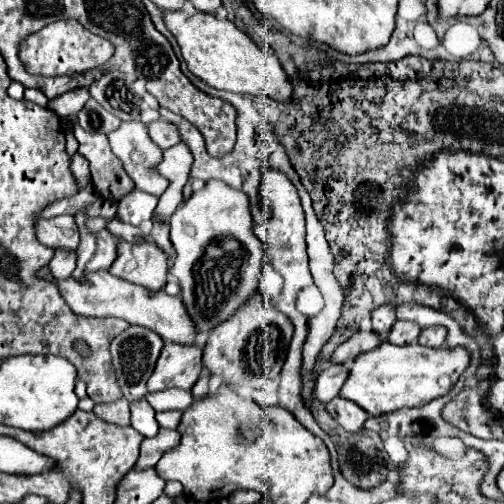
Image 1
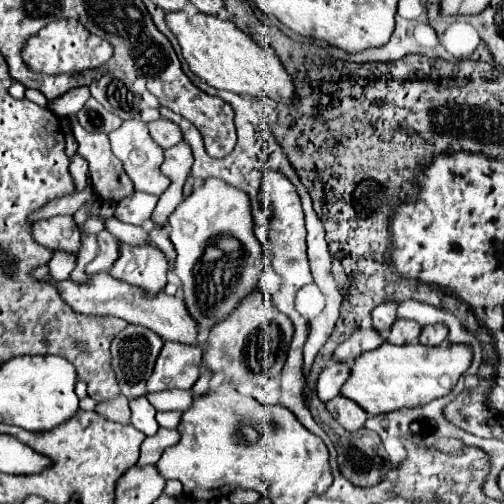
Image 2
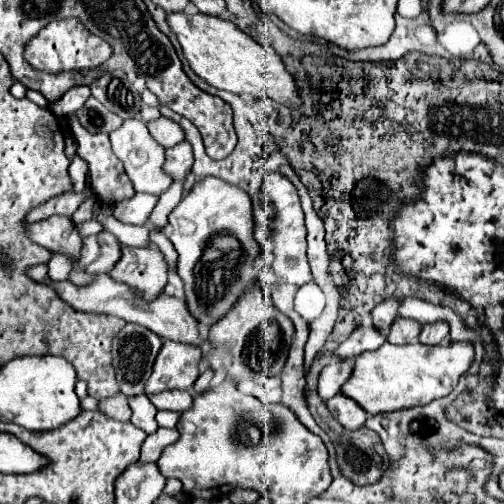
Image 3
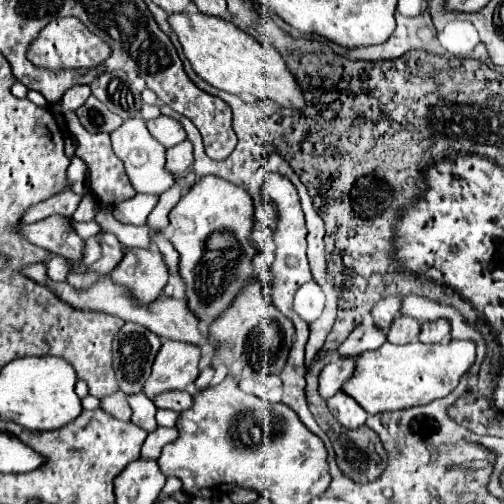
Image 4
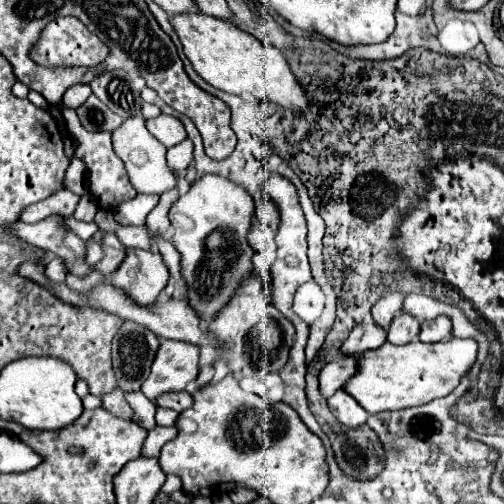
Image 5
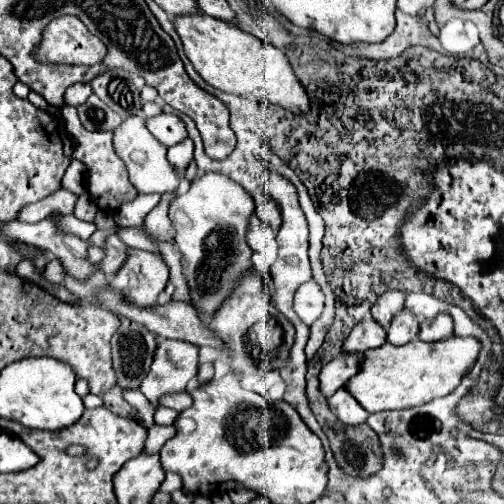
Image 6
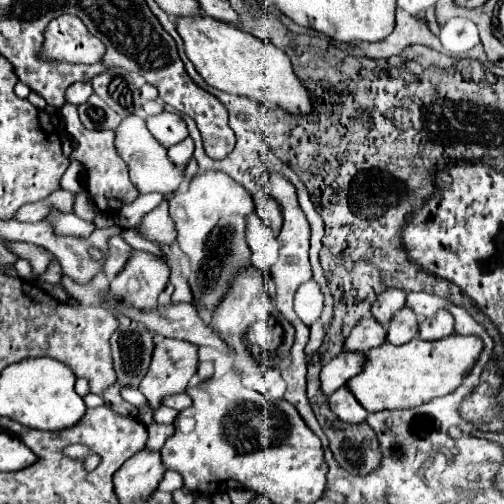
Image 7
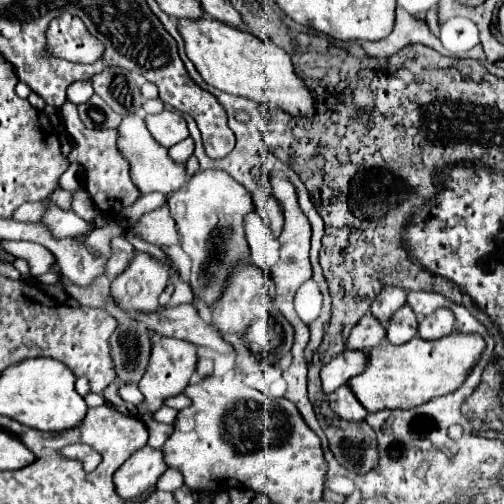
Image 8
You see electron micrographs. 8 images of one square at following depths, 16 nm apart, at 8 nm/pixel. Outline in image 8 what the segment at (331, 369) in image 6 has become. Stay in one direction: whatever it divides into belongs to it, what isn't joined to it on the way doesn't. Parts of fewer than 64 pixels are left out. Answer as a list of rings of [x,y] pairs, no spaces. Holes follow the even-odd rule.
[[[346,348],[342,354],[332,358],[320,372],[322,390],[326,394],[334,392],[340,384],[346,384],[352,376],[364,372],[368,366],[368,352],[366,350],[352,350]]]

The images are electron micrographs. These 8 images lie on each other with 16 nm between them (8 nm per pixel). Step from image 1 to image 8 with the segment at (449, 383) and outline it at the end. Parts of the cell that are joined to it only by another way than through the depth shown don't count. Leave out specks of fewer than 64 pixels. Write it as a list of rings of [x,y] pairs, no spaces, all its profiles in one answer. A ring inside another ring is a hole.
[[[454,330],[438,340],[422,340],[420,336],[416,336],[402,346],[388,344],[384,348],[374,348],[370,352],[368,368],[348,380],[348,384],[368,412],[386,408],[416,408],[436,396],[454,392],[472,372],[484,350],[486,344],[480,334],[462,334]]]

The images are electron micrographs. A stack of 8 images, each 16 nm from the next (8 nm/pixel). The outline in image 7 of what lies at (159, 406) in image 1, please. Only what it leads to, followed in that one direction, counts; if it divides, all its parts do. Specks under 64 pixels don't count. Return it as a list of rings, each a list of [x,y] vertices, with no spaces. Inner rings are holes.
[[[182,392],[182,394],[176,394],[176,396],[168,396],[168,398],[164,398],[164,406],[170,406],[170,408],[174,408],[174,410],[184,410],[184,408],[188,408],[192,404],[192,400]]]

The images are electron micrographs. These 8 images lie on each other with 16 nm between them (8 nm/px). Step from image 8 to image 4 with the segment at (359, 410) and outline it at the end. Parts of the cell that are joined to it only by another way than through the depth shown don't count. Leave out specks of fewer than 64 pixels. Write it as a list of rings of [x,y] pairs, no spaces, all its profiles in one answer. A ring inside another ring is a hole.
[[[338,390],[330,400],[328,400],[330,412],[336,416],[336,420],[346,426],[346,428],[358,428],[366,422],[368,412],[346,392]]]

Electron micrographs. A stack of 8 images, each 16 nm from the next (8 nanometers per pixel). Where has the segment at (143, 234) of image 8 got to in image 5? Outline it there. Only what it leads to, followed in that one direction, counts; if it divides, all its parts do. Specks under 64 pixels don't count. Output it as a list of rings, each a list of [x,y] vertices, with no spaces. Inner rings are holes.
[[[178,188],[170,190],[170,192],[164,192],[160,196],[160,202],[158,206],[146,216],[146,228],[148,228],[148,234],[154,236],[154,238],[166,238],[170,240],[168,232],[170,232],[170,220],[168,220],[168,210],[172,206],[172,202],[178,198]]]

